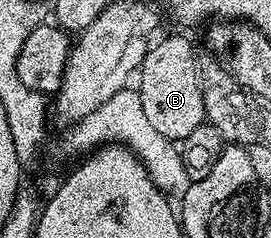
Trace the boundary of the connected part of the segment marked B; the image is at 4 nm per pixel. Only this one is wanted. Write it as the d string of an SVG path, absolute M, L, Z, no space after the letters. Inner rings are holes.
M165 37L162 41L154 40L145 50L145 58L141 61L139 78L139 92L143 99L143 115L168 141L180 143L195 131L195 127L206 124L205 112L203 111L203 97L199 91L199 79L197 70L199 68L198 58L193 58L193 45L185 37Z

